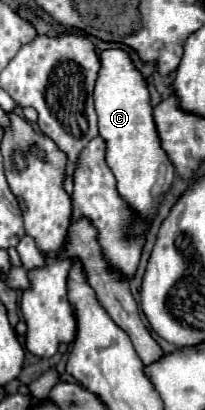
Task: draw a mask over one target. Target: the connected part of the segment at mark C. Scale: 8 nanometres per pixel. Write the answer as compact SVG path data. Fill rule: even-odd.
M121 48L101 54L101 70L95 84L95 110L99 116L99 134L107 142L107 164L117 178L119 194L141 218L153 218L159 198L163 198L173 182L175 168L157 136L147 82Z

